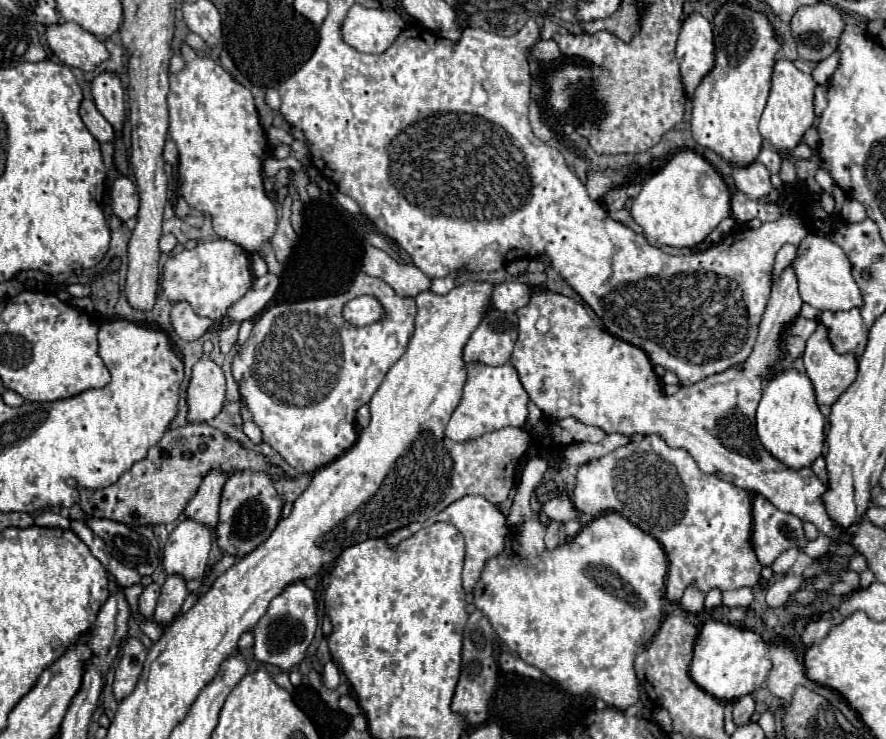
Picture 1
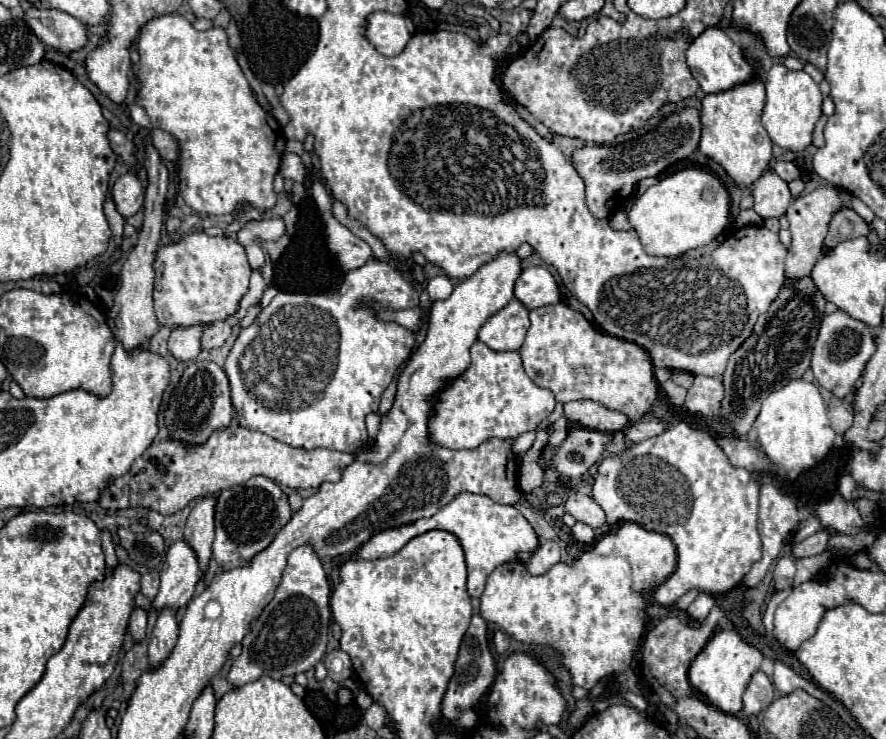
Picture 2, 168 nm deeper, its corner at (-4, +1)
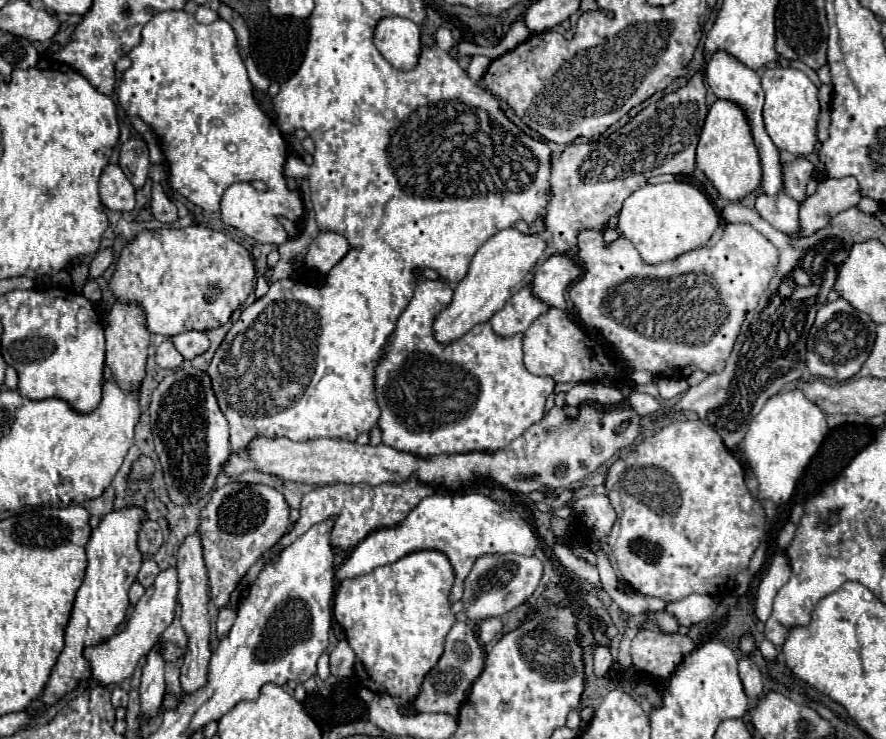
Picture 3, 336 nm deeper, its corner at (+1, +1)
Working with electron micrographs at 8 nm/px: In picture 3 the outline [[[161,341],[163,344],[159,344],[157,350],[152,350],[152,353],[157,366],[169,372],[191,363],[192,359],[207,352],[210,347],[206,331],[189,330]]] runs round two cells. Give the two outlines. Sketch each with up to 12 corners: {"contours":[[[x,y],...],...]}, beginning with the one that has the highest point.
{"contours":[[[189,330],[171,337],[186,363],[207,352],[206,331]],[[171,337],[152,350],[157,366],[169,372],[185,366]]]}

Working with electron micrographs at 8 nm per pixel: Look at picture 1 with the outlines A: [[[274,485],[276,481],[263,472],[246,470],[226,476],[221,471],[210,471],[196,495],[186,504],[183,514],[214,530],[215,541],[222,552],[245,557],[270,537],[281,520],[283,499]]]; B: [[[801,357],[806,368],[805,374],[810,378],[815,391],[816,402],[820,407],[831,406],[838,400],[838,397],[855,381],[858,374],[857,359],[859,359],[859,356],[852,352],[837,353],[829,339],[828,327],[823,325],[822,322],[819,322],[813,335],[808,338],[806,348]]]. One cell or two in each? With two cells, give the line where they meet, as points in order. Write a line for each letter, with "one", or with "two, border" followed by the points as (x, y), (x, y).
A: two, border (227, 476), (221, 490), (218, 504), (218, 519), (214, 530)
B: one

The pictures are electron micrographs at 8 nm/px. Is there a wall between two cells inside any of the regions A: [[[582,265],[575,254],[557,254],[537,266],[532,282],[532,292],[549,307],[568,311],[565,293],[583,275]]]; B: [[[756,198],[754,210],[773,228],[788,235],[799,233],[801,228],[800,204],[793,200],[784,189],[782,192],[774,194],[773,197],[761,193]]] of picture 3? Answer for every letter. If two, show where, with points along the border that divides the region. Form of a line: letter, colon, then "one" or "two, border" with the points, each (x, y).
A: one
B: one

